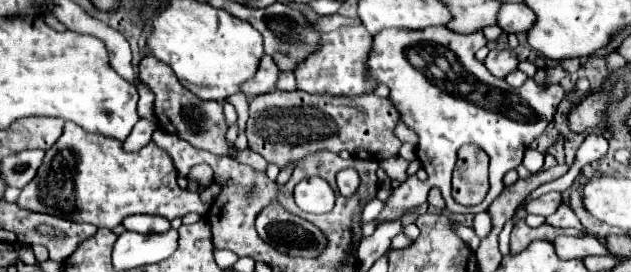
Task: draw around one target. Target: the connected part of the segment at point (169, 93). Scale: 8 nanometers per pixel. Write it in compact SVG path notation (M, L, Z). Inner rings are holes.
M153 56L145 57L140 61L139 78L155 94L155 114L157 114L163 130L167 130L167 132L171 132L171 134L187 140L195 148L209 150L209 152L219 154L219 156L229 156L229 152L233 152L233 156L237 158L237 162L251 166L255 172L265 172L267 162L265 162L265 158L261 154L257 154L253 150L235 152L235 148L225 142L227 124L225 124L223 108L221 108L219 102L207 102L207 100L201 100L201 98L193 96L191 92L185 92L185 88L181 88L181 82L177 80L177 76L173 76L173 70L167 64L161 64Z

